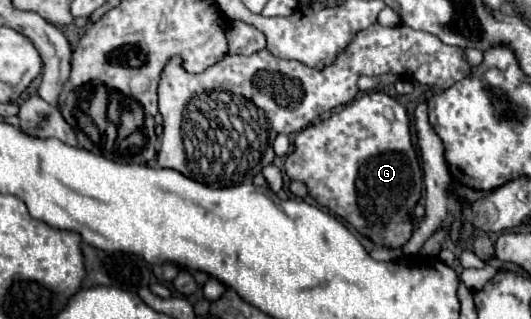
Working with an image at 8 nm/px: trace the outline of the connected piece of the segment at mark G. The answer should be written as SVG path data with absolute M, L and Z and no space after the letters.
M374 91L346 105L340 113L322 119L298 133L294 153L288 155L284 171L290 179L308 185L310 195L334 215L348 221L358 233L384 249L400 249L412 235L412 211L422 193L422 171L412 145L408 109L394 97Z

